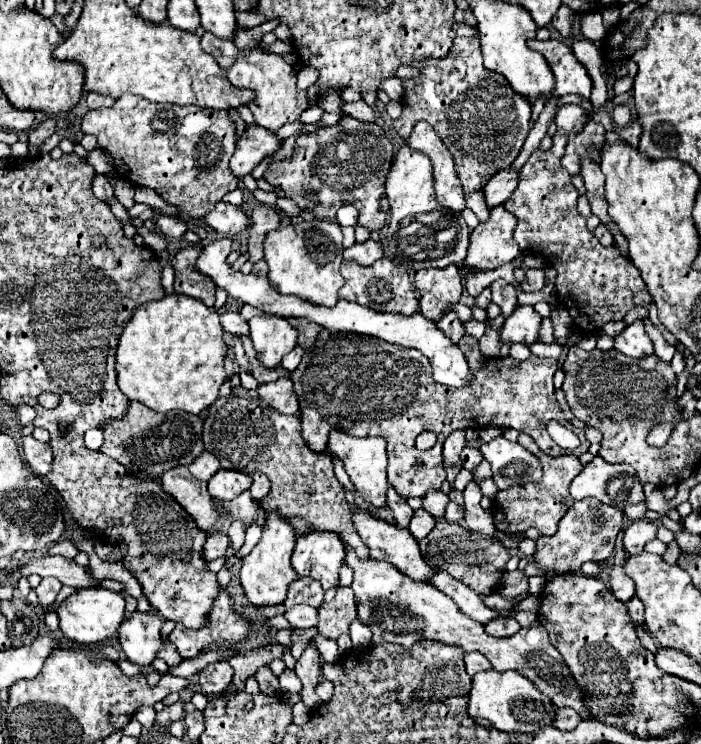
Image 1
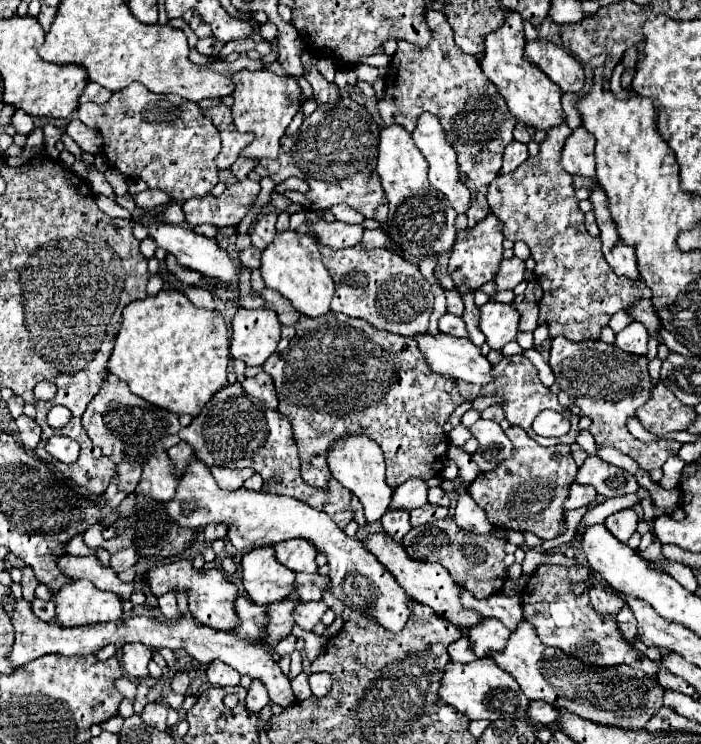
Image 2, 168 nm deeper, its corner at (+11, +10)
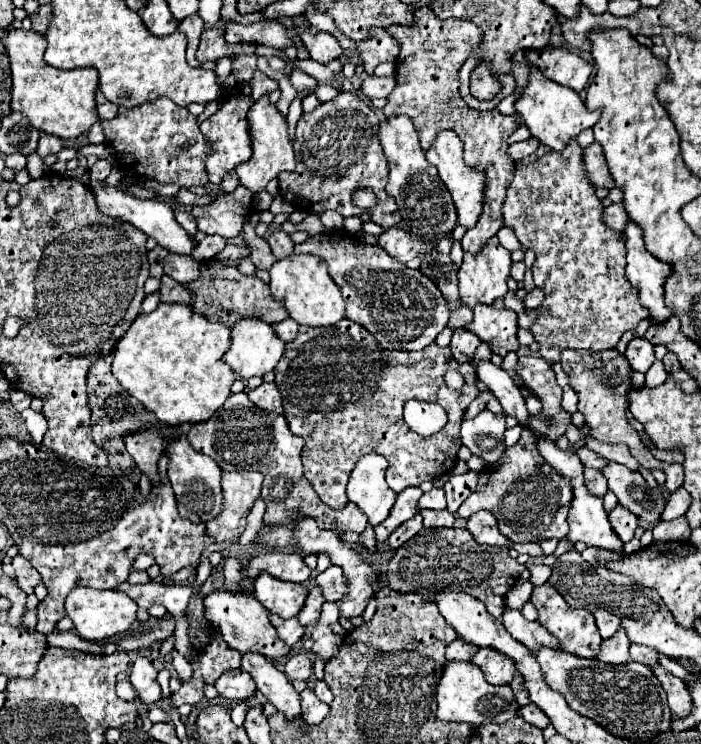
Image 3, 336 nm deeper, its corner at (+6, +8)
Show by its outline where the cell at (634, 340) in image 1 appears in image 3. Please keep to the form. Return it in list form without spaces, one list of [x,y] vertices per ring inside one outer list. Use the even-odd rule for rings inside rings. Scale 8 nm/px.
[[[632,338],[628,342],[624,356],[630,362],[632,370],[636,370],[636,372],[648,372],[648,368],[656,360],[654,358],[654,346],[646,338]]]

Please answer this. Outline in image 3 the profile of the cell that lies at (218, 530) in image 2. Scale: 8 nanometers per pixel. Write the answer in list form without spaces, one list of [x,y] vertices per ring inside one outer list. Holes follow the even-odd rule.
[[[222,472],[224,506],[218,518],[206,524],[206,532],[216,542],[240,538],[246,526],[246,516],[260,496],[262,474],[260,472]]]

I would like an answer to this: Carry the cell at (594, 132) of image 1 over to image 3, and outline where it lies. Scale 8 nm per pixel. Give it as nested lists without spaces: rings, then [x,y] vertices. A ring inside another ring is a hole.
[[[592,142],[588,148],[584,148],[584,172],[590,184],[594,186],[604,186],[604,188],[614,188],[614,182],[610,178],[602,146],[598,142]]]

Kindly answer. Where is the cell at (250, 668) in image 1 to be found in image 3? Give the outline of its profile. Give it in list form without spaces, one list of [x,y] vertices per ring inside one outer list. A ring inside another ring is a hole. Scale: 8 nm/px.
[[[312,588],[308,592],[308,598],[306,598],[306,604],[302,606],[302,612],[296,616],[298,622],[302,626],[308,626],[308,624],[314,624],[320,616],[320,606],[324,604],[324,598],[320,594],[320,588]]]

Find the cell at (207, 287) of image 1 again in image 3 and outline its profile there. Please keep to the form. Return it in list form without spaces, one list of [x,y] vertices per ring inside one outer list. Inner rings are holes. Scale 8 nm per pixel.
[[[168,254],[164,258],[164,274],[172,276],[176,282],[188,284],[190,280],[196,280],[200,272],[200,262],[196,262],[192,256],[178,256]]]

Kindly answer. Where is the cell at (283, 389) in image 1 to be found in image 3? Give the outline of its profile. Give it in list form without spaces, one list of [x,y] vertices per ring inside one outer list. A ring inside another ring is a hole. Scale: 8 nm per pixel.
[[[262,382],[258,388],[248,392],[248,398],[262,410],[282,414],[282,398],[274,382]]]

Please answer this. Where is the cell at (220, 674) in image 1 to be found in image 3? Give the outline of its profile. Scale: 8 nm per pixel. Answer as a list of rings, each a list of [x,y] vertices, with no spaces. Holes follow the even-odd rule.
[[[230,670],[224,672],[216,682],[214,682],[218,694],[226,700],[246,700],[250,696],[254,696],[256,692],[256,684],[252,680],[250,674],[242,672],[242,670]]]

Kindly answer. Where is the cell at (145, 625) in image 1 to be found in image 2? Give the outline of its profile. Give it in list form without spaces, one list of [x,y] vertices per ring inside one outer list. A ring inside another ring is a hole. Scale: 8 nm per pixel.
[[[125,644],[125,648],[123,648],[123,670],[133,678],[143,680],[149,676],[147,664],[149,664],[151,656],[153,656],[153,652],[147,650],[147,646]]]

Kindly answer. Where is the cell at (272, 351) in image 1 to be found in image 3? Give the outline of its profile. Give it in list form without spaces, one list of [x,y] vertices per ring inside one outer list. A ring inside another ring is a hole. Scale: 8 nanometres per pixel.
[[[256,316],[252,318],[242,318],[242,322],[234,324],[232,328],[232,346],[230,350],[222,356],[222,360],[240,376],[240,378],[252,378],[252,376],[264,376],[266,372],[272,372],[278,360],[284,354],[284,340],[278,340],[272,324],[266,324],[264,320],[258,320]]]

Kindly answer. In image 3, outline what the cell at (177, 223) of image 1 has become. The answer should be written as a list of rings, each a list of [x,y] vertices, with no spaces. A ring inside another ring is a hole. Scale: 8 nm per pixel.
[[[178,210],[178,212],[176,212],[176,222],[178,222],[186,232],[196,234],[196,220],[192,218],[190,212],[186,212],[186,210]]]

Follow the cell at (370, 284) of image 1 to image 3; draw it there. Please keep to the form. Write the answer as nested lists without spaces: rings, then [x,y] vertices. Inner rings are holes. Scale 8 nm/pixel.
[[[331,230],[328,234],[316,234],[310,236],[306,242],[296,244],[294,252],[310,252],[326,260],[328,272],[334,278],[334,282],[340,286],[344,302],[346,302],[346,318],[352,322],[362,324],[366,330],[370,330],[382,348],[398,348],[398,350],[422,350],[424,346],[432,344],[436,336],[444,330],[448,324],[450,308],[446,308],[446,300],[442,300],[442,292],[438,292],[438,286],[424,276],[420,270],[412,270],[406,264],[390,258],[382,248],[360,244],[351,236],[342,232]]]

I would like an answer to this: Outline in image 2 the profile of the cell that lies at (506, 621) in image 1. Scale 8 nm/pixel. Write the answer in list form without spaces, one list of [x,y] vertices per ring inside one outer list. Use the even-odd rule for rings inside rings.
[[[485,618],[483,624],[475,626],[467,636],[469,636],[475,656],[489,658],[493,652],[501,652],[505,648],[509,634],[511,632],[505,630],[505,626],[501,626],[501,622]]]

